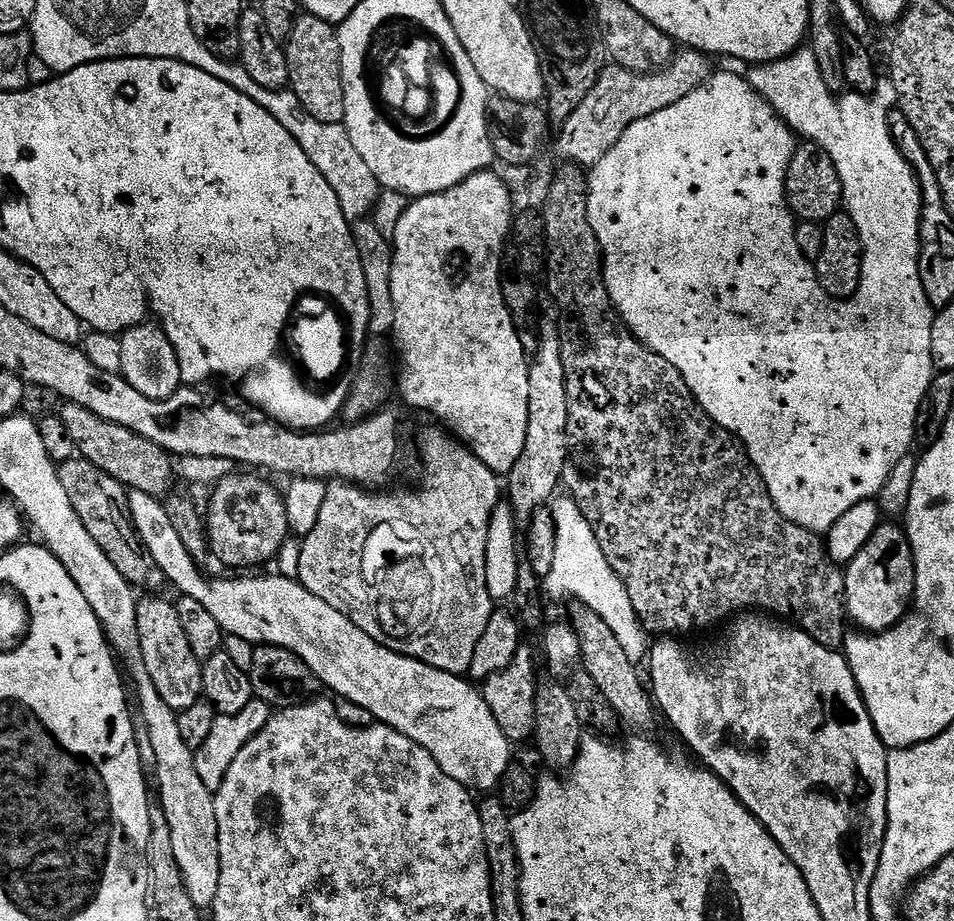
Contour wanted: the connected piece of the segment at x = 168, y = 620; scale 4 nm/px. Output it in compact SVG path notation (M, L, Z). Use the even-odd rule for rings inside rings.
M148 594L137 599L138 638L142 642L142 658L146 662L146 671L150 673L150 682L162 696L162 702L176 713L194 706L204 695L204 670L202 661L190 650L186 633L182 630L175 603L170 599L159 600L159 595Z

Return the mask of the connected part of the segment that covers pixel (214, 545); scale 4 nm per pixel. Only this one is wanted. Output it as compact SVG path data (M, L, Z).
M233 474L221 480L219 484L211 489L212 501L206 508L206 529L208 545L211 548L211 555L216 560L220 559L228 568L244 568L240 570L252 570L255 564L264 564L275 561L280 553L280 547L285 540L289 539L290 531L287 526L286 506L284 496L276 493L264 480L259 480L259 475L239 476Z

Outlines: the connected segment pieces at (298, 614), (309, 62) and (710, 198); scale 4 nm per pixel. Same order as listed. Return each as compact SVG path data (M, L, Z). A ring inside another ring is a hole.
M144 492L127 493L128 498L128 512L132 515L132 524L136 527L136 534L140 537L140 542L144 546L145 552L152 557L152 560L162 570L165 581L169 585L173 584L177 588L177 593L180 596L189 596L195 601L200 602L202 606L210 612L211 617L218 622L218 626L224 634L230 636L237 636L245 639L246 642L252 645L273 644L276 647L284 647L288 651L292 651L305 665L313 672L317 681L321 685L324 684L332 692L337 692L335 695L342 700L349 700L354 702L354 706L362 706L362 710L366 710L372 716L373 721L384 724L388 728L398 730L398 734L406 734L406 738L410 738L418 746L422 746L434 758L434 762L438 762L438 766L442 766L442 770L446 774L450 774L450 778L454 778L454 782L458 782L462 787L471 790L473 793L488 794L488 792L497 787L502 778L502 774L506 774L508 765L513 763L514 756L512 756L513 745L506 738L506 734L502 734L502 728L498 726L498 722L494 722L494 714L490 714L490 706L486 706L481 689L475 683L469 682L463 675L455 676L446 670L438 670L434 666L426 666L426 662L415 660L409 656L398 654L394 650L390 650L386 646L382 646L378 642L374 642L374 638L367 636L362 629L354 622L350 622L350 618L344 613L334 610L334 606L330 606L330 602L322 602L322 598L318 598L314 594L310 594L310 590L306 590L300 585L299 579L291 580L279 574L271 574L272 576L252 576L256 574L244 574L241 580L207 580L205 573L197 567L193 558L186 552L182 541L178 538L177 531L173 529L173 524L167 517L167 510L165 505L161 503L155 496L148 496Z
M300 14L297 15L294 30L290 30L290 38L284 48L290 90L311 116L327 124L343 124L346 114L340 47L336 33L337 29L322 18Z
M807 46L797 48L774 64L749 67L747 72L749 85L732 72L717 71L680 102L675 102L674 106L666 106L666 110L658 110L658 114L650 114L650 118L634 122L634 126L630 126L630 130L626 130L618 143L587 173L588 217L604 258L604 281L620 319L646 347L654 350L654 354L666 358L670 366L680 371L704 413L743 444L744 451L752 459L762 482L766 482L766 490L770 490L770 498L780 513L806 530L826 534L834 522L846 514L846 510L879 497L886 478L890 478L890 470L894 470L894 466L898 466L898 462L913 451L916 419L932 388L932 375L937 371L930 354L934 309L922 290L920 278L921 181L912 173L907 160L909 157L898 147L894 132L890 130L889 118L894 110L890 104L890 94L884 96L880 92L878 96L873 96L872 93L863 95L852 92L843 101L836 100L837 93L826 86L812 49ZM771 107L801 136L801 141L816 144L837 168L843 207L855 224L863 244L860 285L851 299L829 299L822 294L813 261L807 260L802 250L798 250L798 220L788 207L784 192L787 167L797 150L798 140L772 113Z

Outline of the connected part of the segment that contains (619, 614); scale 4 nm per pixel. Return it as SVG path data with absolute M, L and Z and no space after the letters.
M567 494L561 495L551 505L551 509L558 534L558 546L554 553L554 570L550 570L550 574L543 577L543 587L545 584L556 596L572 596L568 598L575 598L590 610L594 610L594 614L598 614L602 622L606 622L606 626L614 630L614 638L618 638L622 650L626 650L626 658L634 662L643 661L650 652L649 633L640 625L638 614L634 614L630 594L626 594L626 586L606 562L602 546L598 546L598 538L586 522L582 510L578 510L572 497Z

